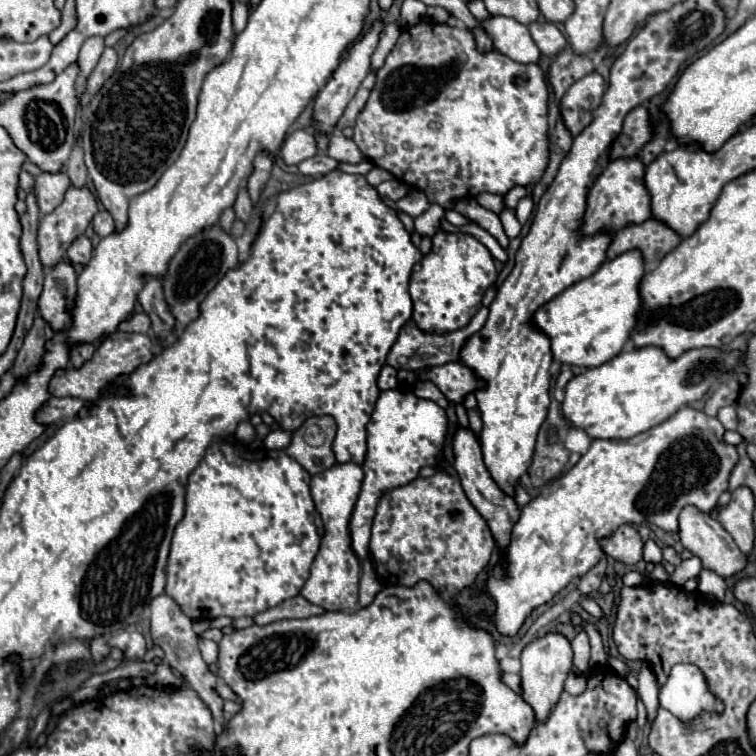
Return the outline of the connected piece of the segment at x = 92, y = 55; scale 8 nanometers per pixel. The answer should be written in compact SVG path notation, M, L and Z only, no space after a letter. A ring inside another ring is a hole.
M89 37L81 51L79 51L79 77L77 77L77 93L81 93L85 89L85 81L89 77L89 73L95 69L101 53L103 53L105 45L103 45L103 37Z

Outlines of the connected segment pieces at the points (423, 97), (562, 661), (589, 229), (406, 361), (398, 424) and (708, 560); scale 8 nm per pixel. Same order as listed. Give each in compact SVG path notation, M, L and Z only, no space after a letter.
M421 21L413 27L405 27L401 31L401 37L397 39L393 51L387 55L385 65L377 71L377 83L363 107L363 111L357 117L355 123L355 135L353 141L357 143L359 151L371 159L375 165L387 169L389 173L393 173L397 179L403 179L403 183L409 183L417 189L421 189L431 203L441 205L443 209L451 209L453 207L453 199L459 197L475 197L479 193L497 193L497 195L505 195L511 187L515 185L531 185L537 183L541 179L541 175L547 169L549 163L549 119L547 119L547 101L549 101L549 89L545 85L545 75L541 71L541 67L537 63L517 63L509 57L505 57L499 51L487 51L481 53L477 49L475 37L471 33L471 29L463 27L449 27L447 23L433 23L433 21Z
M547 633L545 637L535 639L529 643L521 653L521 685L523 685L523 699L535 709L537 721L545 721L559 701L563 691L563 683L567 675L573 671L573 649L565 635L561 633Z
M639 157L613 159L607 169L597 177L587 195L587 211L583 221L583 233L593 235L599 231L615 233L623 225L643 223L651 217L651 195L645 187L645 165Z
M481 307L481 309L475 313L475 317L471 319L471 323L469 323L467 327L447 333L447 337L445 337L445 335L437 335L437 333L423 333L423 331L415 325L415 321L411 319L411 321L407 321L407 325L403 325L403 329L399 331L399 337L397 337L395 345L391 347L391 351L389 351L389 355L387 355L387 363L389 363L391 367L395 367L395 369L417 371L417 369L425 369L425 367L435 367L435 365L445 365L445 363L451 363L451 361L459 361L459 353L461 353L465 341L467 341L473 333L477 333L477 331L483 327L487 315L489 315L489 309L487 309L487 307Z
M399 389L381 391L371 421L367 423L367 453L361 465L365 471L365 479L349 525L353 551L357 553L359 559L365 559L369 553L371 523L381 495L417 479L421 467L435 465L443 455L445 435L447 435L447 415L435 401L421 399L413 391L399 391Z
M685 507L681 511L681 515L679 515L679 537L681 537L683 547L701 559L703 569L715 571L723 579L733 577L735 573L743 571L747 565L747 557L739 551L739 547L735 545L731 535L723 529L723 525L717 519L713 519L711 515L699 513L695 507Z

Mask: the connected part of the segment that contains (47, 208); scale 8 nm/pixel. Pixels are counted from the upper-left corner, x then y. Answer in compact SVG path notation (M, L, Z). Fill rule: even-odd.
M41 173L37 175L37 183L35 183L35 195L37 195L37 203L41 213L51 213L61 201L65 191L69 189L71 181L65 173Z

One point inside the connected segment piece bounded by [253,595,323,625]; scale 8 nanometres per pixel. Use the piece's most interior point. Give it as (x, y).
(295, 608)

